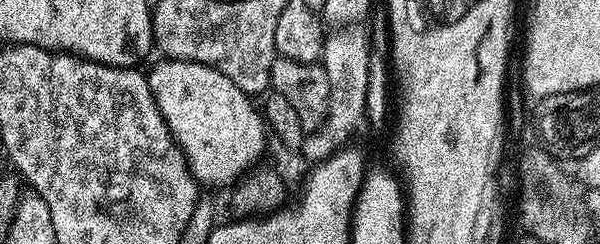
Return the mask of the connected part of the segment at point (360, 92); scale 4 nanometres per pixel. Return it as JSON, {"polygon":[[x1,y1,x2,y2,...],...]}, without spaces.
{"polygon":[[343,24,323,39,321,65,325,68,325,76,329,76,329,100,323,125,310,131,303,140,301,153,308,164,318,164,333,156,352,141,355,129,364,125,371,44,368,31,361,27,359,24]]}

